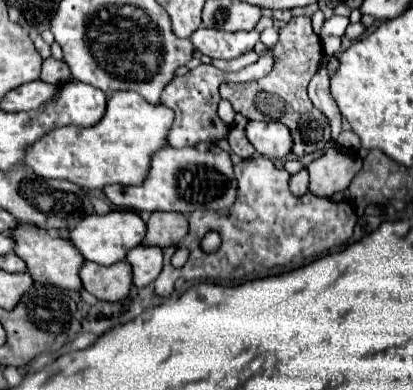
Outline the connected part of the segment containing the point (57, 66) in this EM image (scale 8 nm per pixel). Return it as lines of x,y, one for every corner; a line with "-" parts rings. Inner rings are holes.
46,58
44,66
42,66
42,76
40,80
56,84
56,86
64,86
70,80
70,70
66,66
66,62
56,60
56,58

